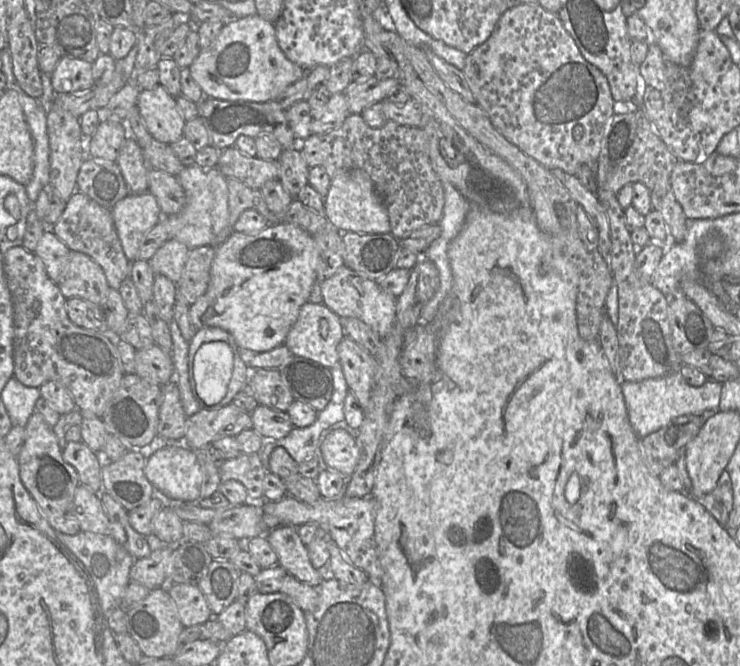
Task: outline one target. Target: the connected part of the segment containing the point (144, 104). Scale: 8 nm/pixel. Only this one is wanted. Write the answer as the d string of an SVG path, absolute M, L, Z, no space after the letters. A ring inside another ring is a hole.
M157 85L150 90L141 90L136 107L150 135L157 141L170 144L183 137L186 121L178 111L175 97Z

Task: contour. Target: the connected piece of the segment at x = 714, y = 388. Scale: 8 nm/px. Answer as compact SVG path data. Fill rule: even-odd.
M677 372L640 382L623 381L621 382L621 389L630 425L634 432L642 438L661 429L679 416L717 411L722 383L708 379L704 385L695 387L687 384Z

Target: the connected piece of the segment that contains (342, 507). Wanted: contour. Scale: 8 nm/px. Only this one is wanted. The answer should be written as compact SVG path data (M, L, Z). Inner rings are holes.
M286 495L278 501L262 503L263 519L267 532L278 526L299 527L302 524L313 524L324 528L342 554L357 568L364 571L370 581L376 585L383 584L383 569L379 559L374 537L375 502L371 497L346 497L320 499L314 504L307 504Z

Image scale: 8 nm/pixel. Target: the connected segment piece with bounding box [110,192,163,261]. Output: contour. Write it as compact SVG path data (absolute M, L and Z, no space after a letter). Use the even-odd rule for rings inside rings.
M149 192L130 193L110 212L126 257L130 261L137 260L144 238L163 218L156 198Z

